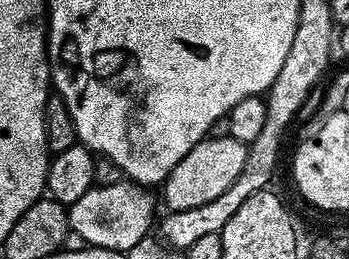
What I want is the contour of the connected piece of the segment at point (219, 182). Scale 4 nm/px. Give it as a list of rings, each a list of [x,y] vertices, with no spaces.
[[[205,137],[176,164],[174,171],[170,171],[168,178],[162,182],[167,208],[174,212],[186,211],[217,199],[238,178],[246,163],[247,153],[248,146],[233,137]]]

